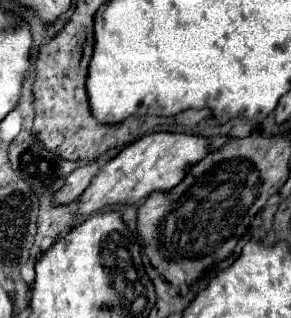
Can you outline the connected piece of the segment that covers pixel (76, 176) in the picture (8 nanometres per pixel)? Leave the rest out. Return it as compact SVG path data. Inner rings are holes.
M88 162L84 166L78 166L68 176L68 180L64 182L64 186L54 194L52 204L54 206L64 206L64 204L70 204L70 202L78 200L82 196L82 192L88 188L88 184L94 178L94 174L98 172L98 168L100 168L98 162Z

